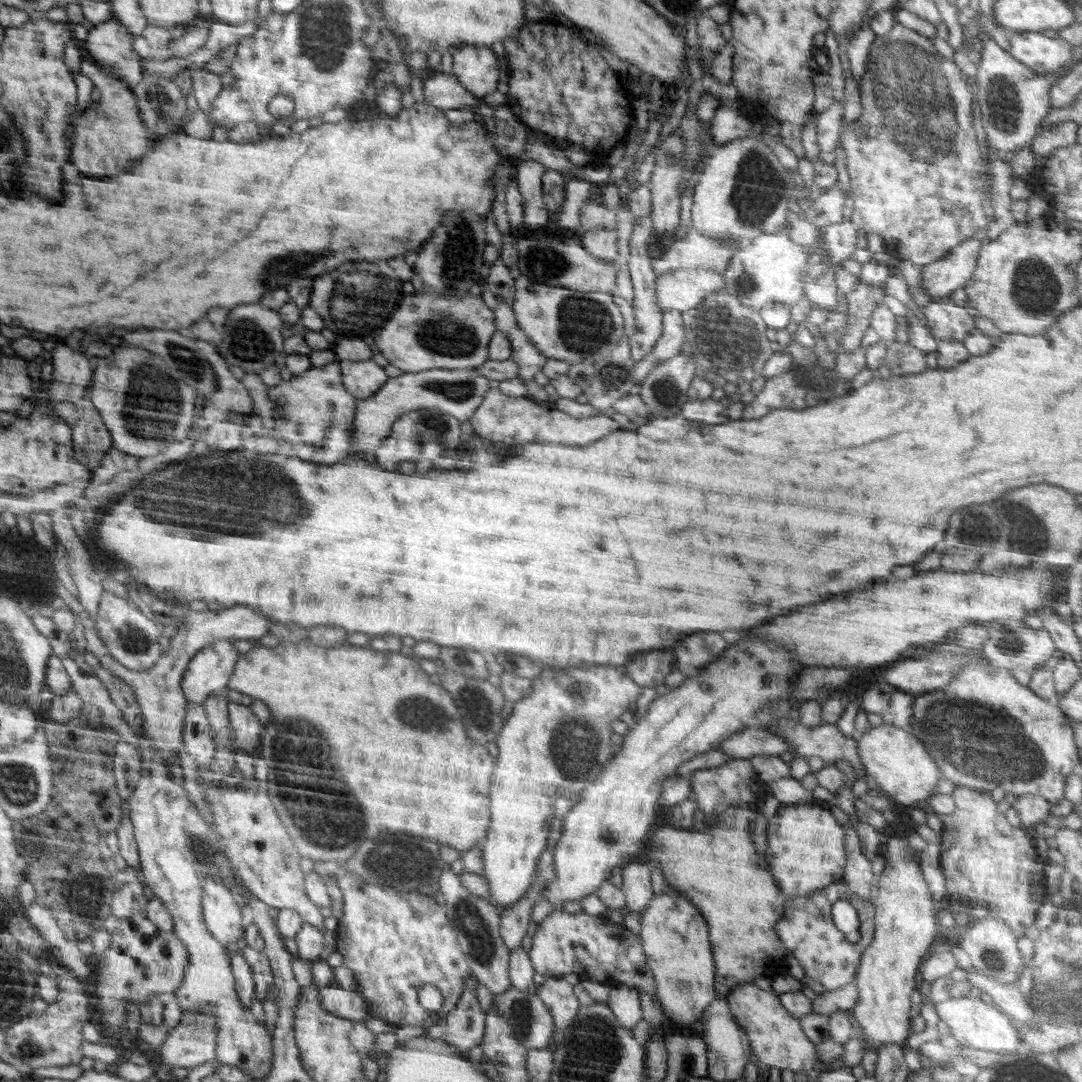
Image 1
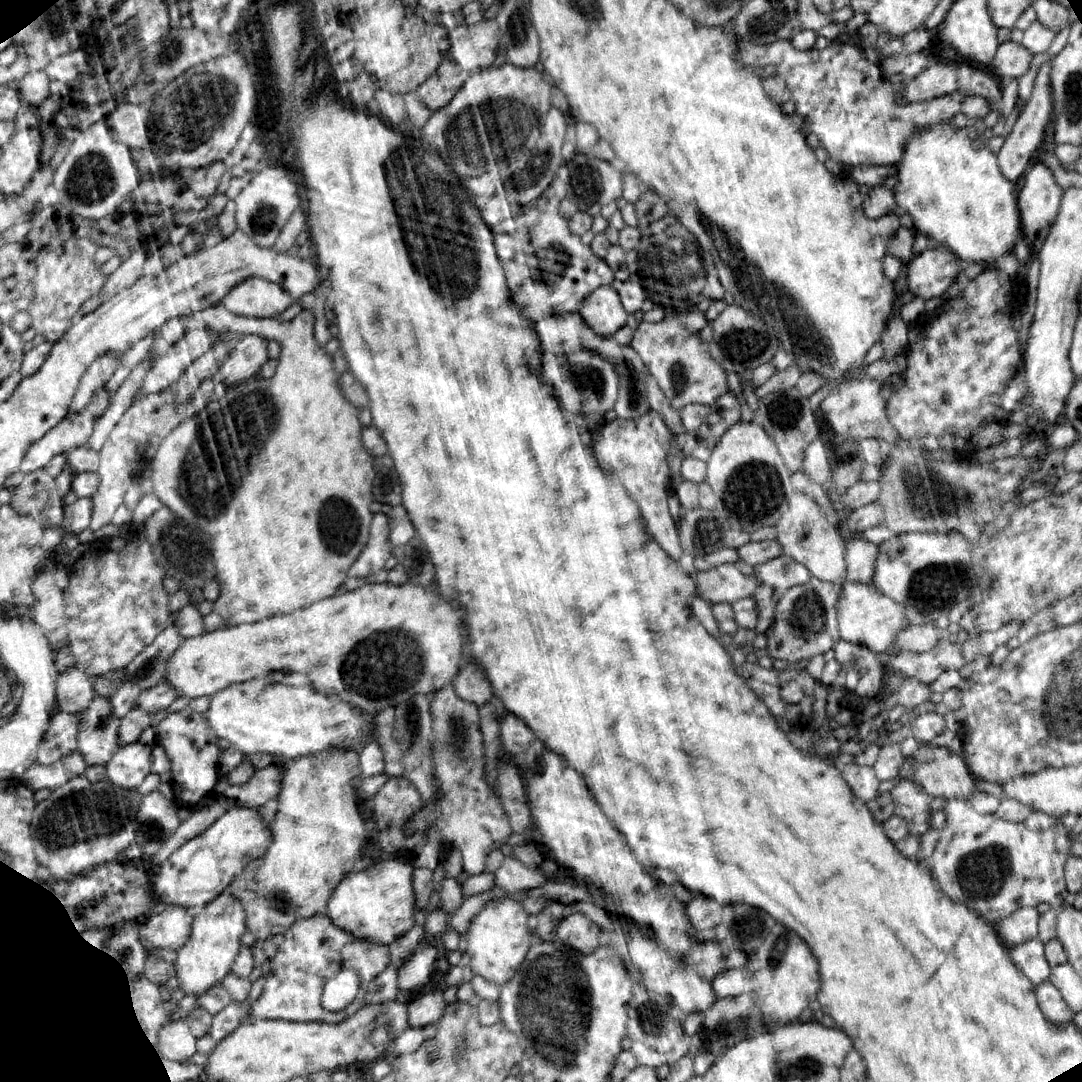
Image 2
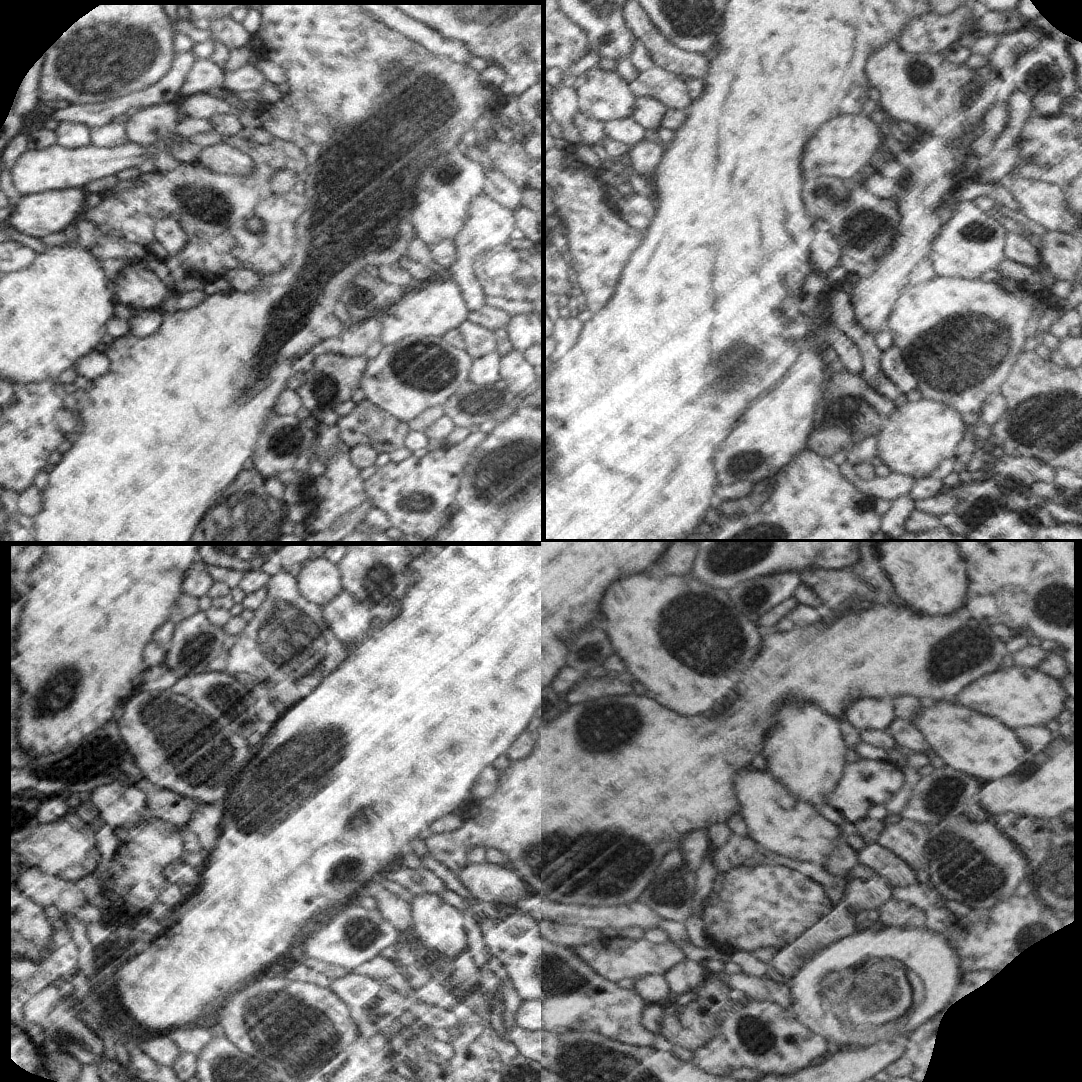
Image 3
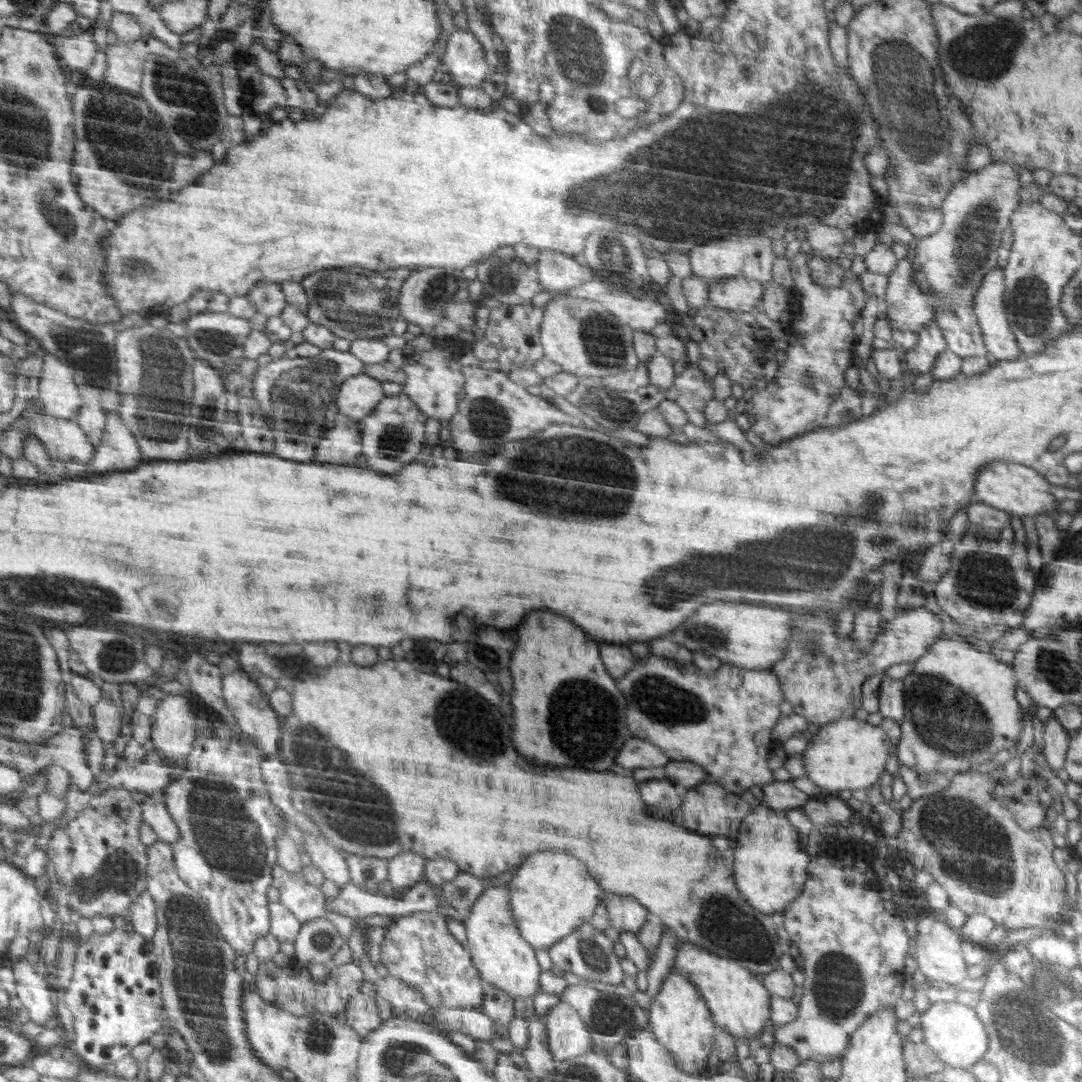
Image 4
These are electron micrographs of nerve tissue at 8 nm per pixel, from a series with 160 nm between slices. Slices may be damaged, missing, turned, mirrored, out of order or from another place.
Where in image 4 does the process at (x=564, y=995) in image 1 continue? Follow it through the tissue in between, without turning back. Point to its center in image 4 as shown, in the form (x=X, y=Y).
(x=569, y=1037)

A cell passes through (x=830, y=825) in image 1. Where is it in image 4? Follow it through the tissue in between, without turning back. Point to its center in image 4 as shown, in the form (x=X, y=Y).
(x=770, y=865)

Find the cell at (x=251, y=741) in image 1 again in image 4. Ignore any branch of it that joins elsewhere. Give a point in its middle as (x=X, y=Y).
(x=252, y=714)

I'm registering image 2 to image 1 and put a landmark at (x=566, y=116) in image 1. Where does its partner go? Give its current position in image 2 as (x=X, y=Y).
(x=933, y=375)

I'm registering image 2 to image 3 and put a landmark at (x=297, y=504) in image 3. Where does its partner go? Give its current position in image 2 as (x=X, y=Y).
(x=671, y=330)

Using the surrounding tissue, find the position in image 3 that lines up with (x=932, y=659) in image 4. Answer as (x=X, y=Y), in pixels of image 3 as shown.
(x=893, y=323)

